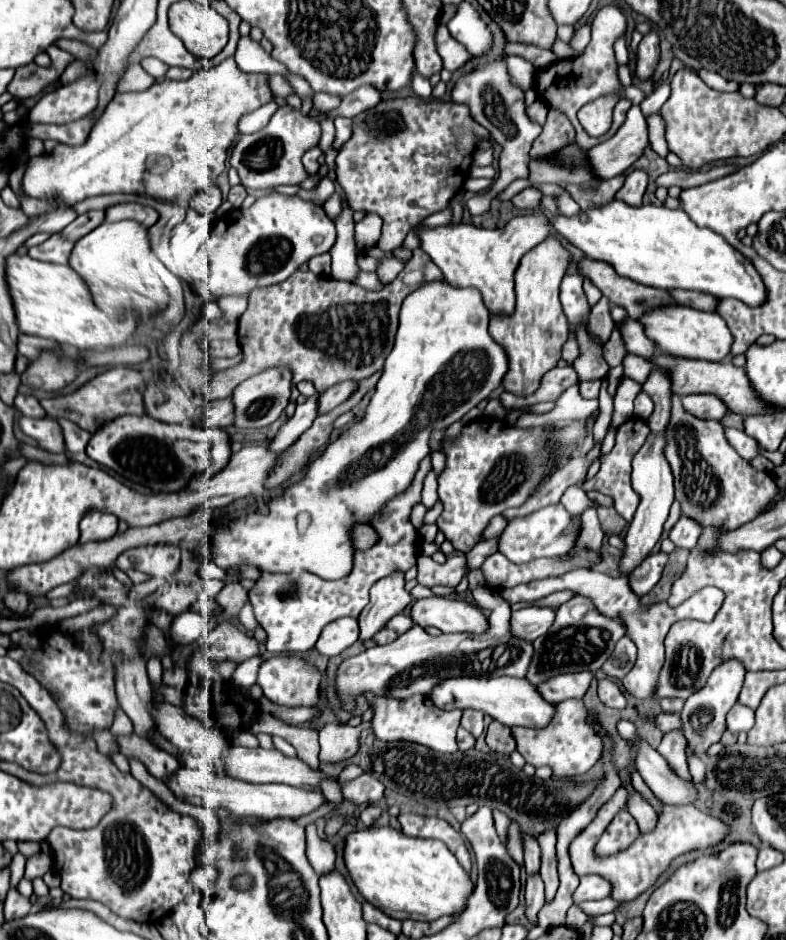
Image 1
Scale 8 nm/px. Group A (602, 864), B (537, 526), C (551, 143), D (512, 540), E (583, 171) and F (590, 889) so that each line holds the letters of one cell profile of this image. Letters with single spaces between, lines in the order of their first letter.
A
B D
C
E
F

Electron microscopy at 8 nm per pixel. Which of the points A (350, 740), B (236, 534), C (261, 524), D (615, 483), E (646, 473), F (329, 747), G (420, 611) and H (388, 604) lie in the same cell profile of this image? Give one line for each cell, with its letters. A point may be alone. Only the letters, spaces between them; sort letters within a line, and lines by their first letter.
A F
B C
D
E
G
H

